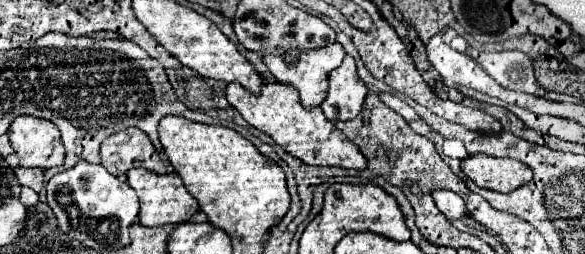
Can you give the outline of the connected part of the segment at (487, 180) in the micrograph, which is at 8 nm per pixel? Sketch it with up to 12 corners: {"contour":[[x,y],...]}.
{"contour":[[474,154],[462,172],[480,188],[512,192],[532,170],[512,158]]}

